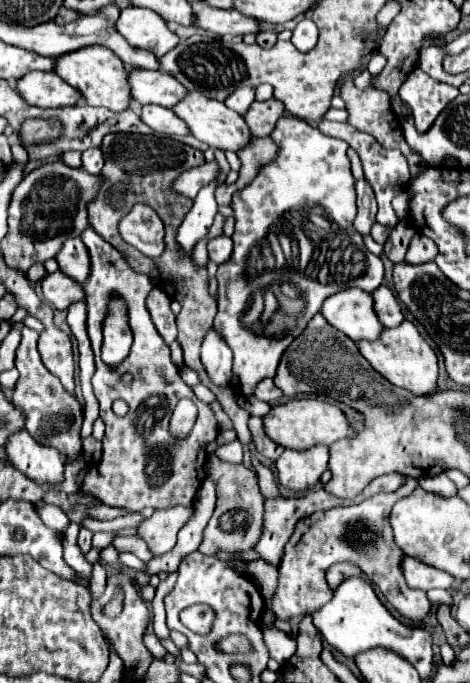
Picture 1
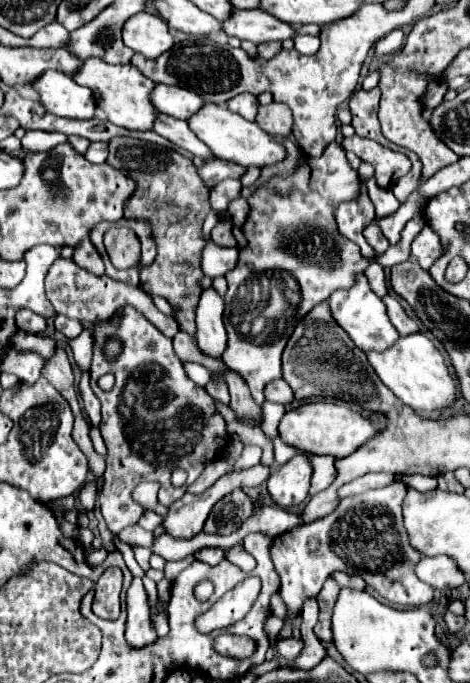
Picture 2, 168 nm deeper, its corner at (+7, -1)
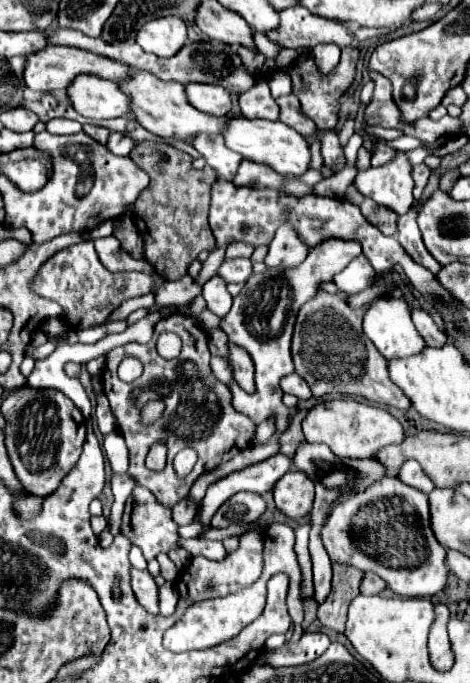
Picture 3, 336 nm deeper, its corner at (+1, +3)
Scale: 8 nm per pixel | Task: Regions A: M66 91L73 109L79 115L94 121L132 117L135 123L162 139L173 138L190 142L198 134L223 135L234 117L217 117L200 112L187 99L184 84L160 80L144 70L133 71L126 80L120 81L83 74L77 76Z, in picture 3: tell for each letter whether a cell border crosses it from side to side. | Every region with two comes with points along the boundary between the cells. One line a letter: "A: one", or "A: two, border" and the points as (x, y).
A: two, border (118, 81), (119, 87), (129, 97), (132, 116)

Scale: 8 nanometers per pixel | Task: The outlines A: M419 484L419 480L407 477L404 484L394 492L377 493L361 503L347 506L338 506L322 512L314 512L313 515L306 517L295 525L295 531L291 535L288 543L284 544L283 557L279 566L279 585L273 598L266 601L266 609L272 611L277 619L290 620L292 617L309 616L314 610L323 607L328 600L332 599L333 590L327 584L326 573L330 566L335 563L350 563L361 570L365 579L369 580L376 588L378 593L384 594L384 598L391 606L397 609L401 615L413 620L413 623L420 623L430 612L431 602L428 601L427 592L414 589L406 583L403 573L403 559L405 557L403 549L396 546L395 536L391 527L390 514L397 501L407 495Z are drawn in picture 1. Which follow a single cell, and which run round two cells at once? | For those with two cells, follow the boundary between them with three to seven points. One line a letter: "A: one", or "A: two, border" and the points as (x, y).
A: one

